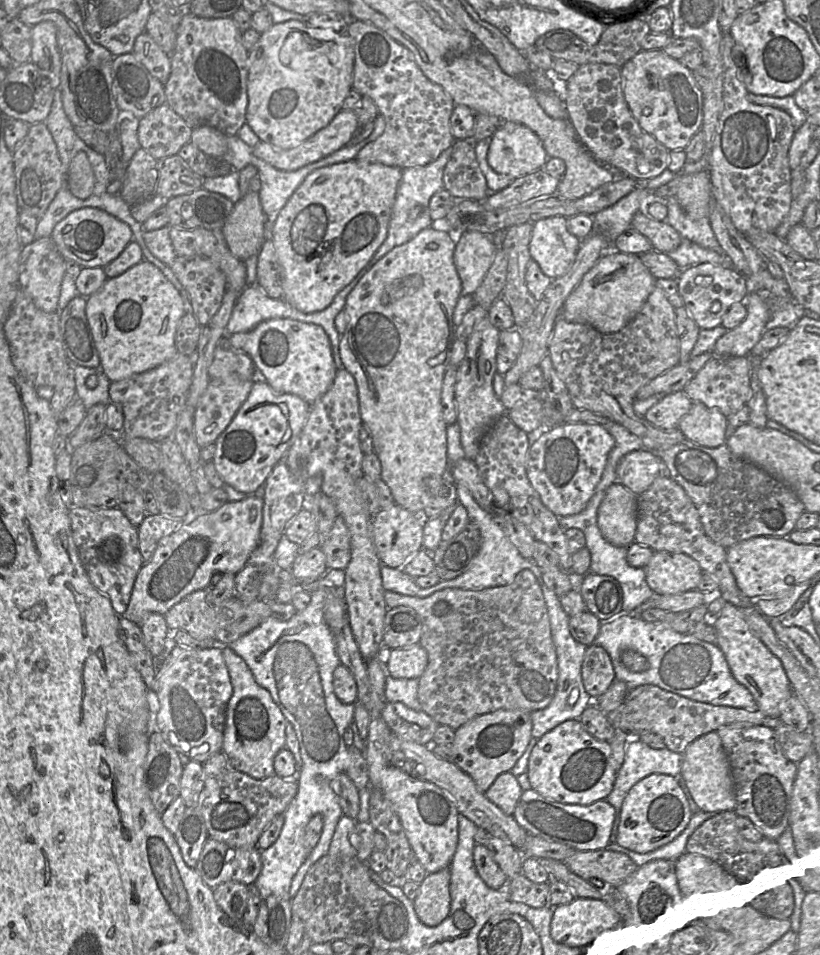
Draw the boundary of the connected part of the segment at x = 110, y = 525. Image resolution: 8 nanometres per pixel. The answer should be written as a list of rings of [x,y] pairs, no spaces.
[[[72,507],[69,518],[73,540],[91,583],[109,597],[115,613],[122,616],[128,608],[136,577],[144,564],[139,550],[138,528],[118,507]]]

